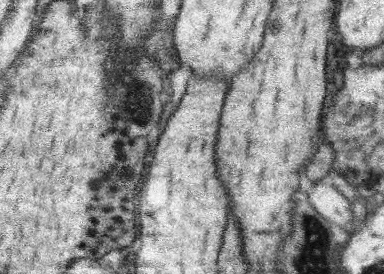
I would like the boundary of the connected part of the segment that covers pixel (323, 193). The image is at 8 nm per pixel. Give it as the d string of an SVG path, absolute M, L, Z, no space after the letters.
M329 178L313 182L308 195L308 203L312 204L312 207L324 219L334 225L338 225L350 233L356 230L352 222L351 202L337 191Z

